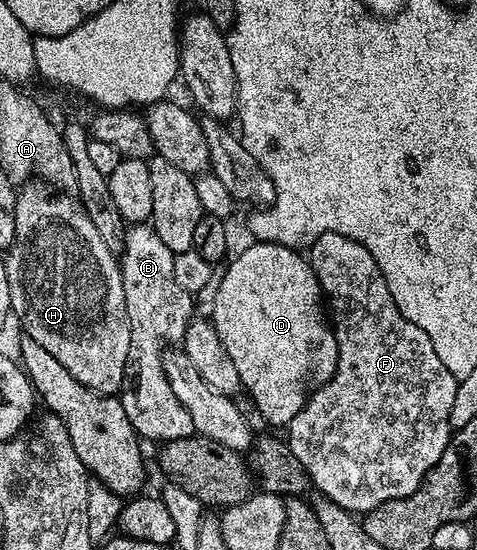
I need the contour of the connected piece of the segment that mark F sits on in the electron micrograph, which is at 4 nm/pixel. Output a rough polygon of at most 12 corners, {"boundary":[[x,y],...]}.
{"boundary":[[375,258],[307,259],[337,373],[291,418],[310,485],[364,514],[411,495],[459,382]]}

